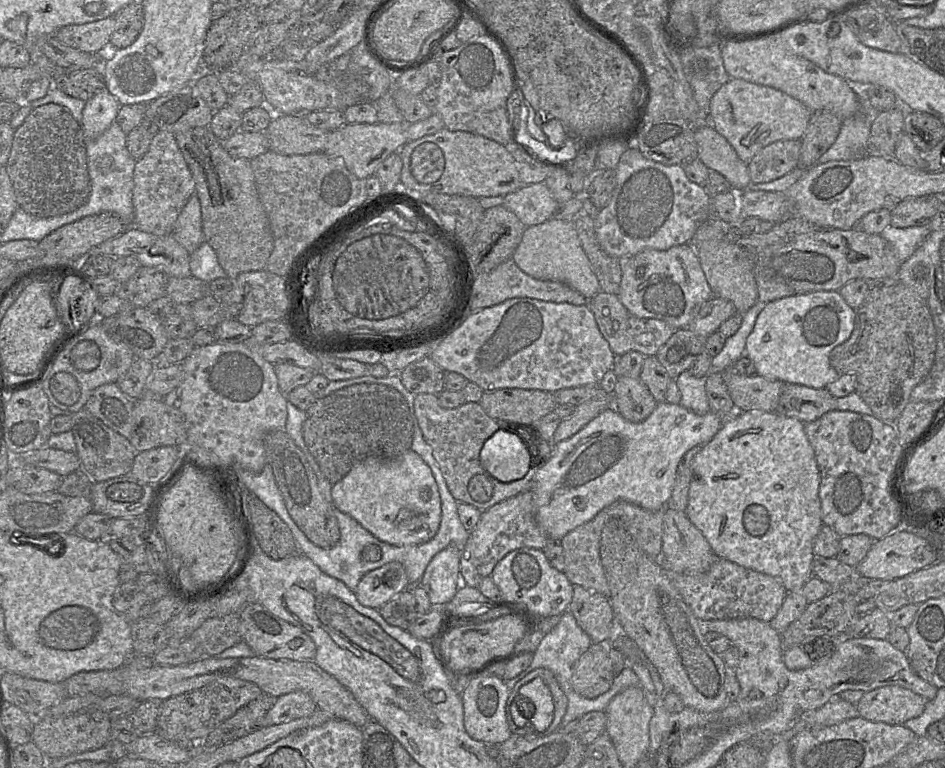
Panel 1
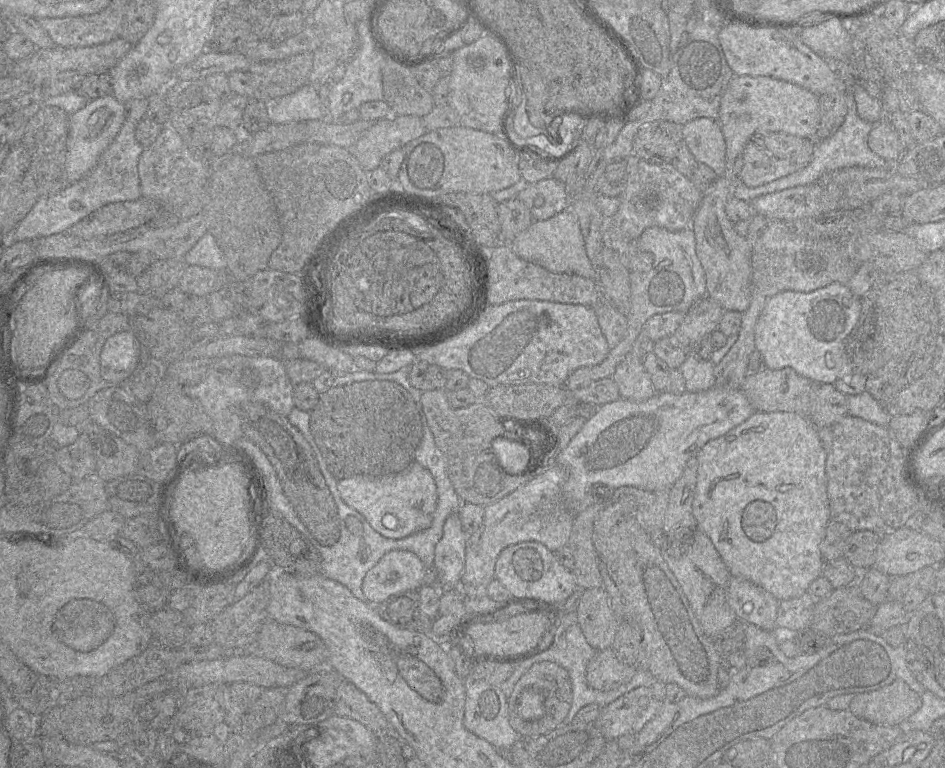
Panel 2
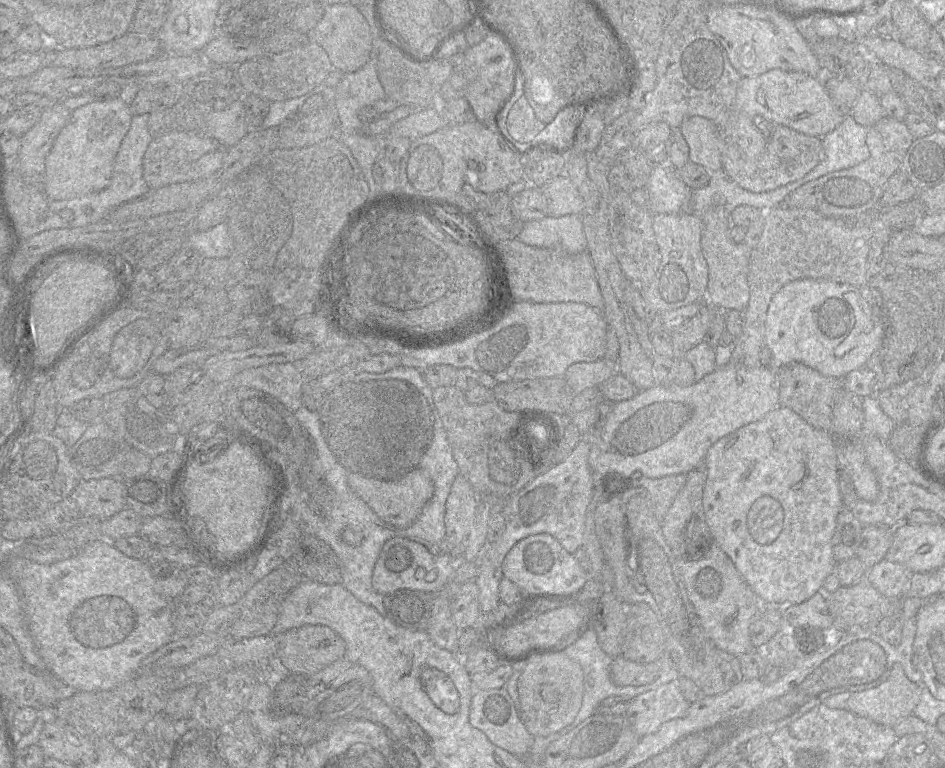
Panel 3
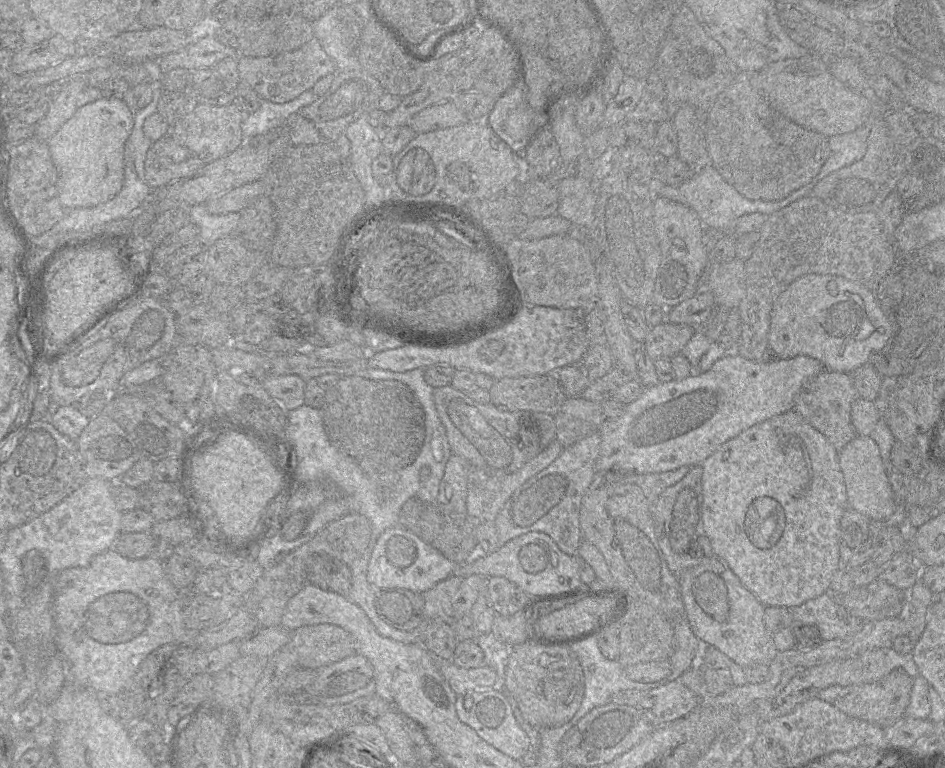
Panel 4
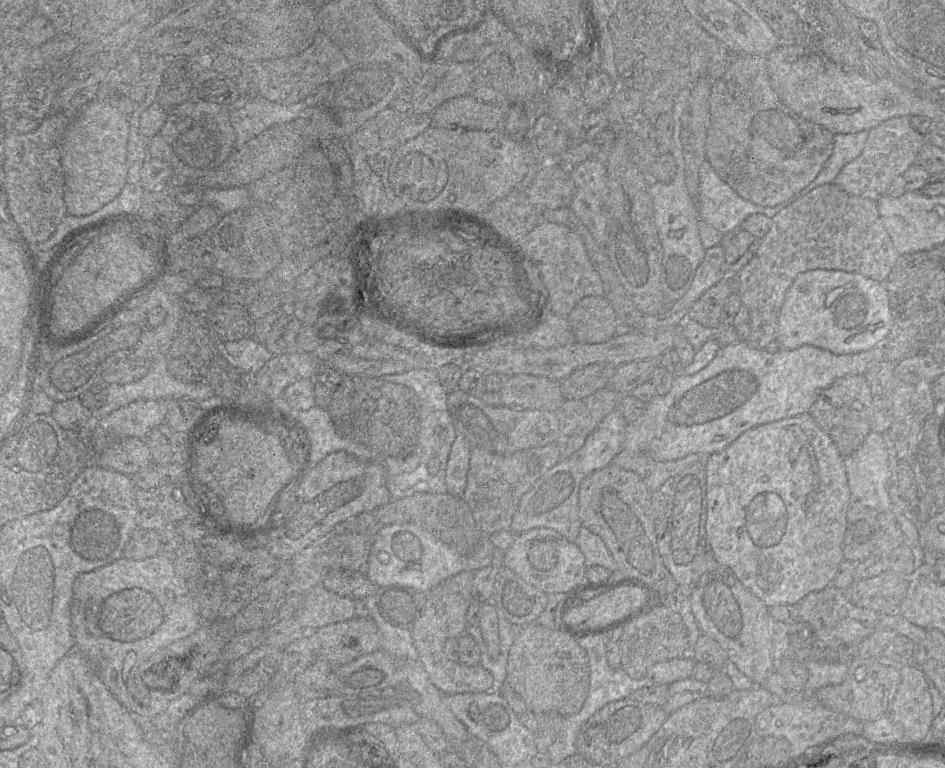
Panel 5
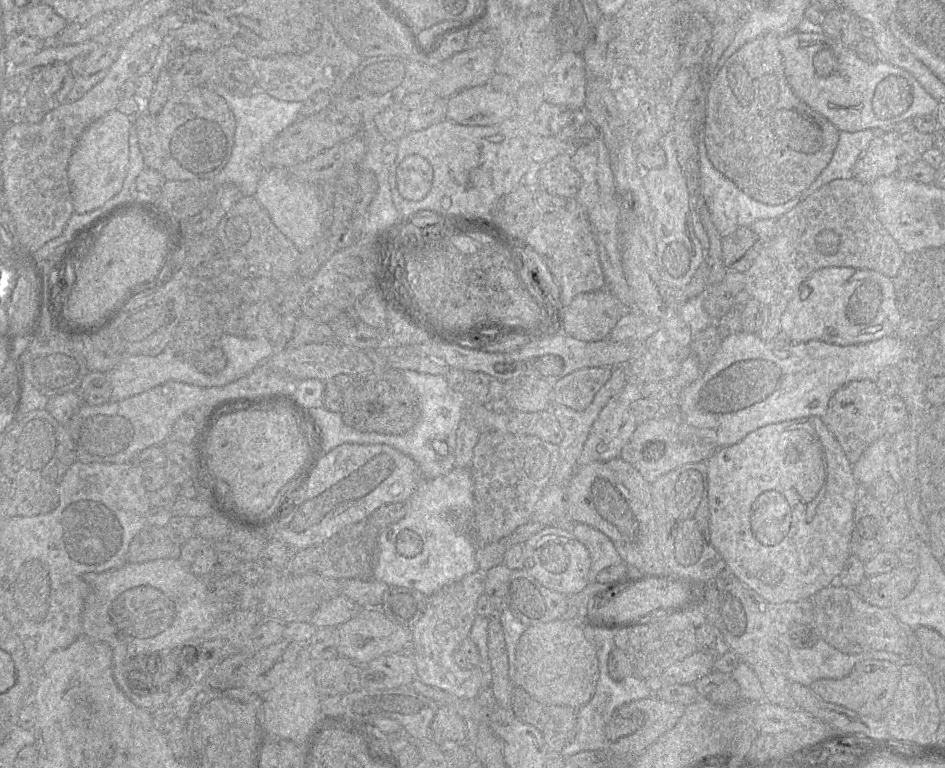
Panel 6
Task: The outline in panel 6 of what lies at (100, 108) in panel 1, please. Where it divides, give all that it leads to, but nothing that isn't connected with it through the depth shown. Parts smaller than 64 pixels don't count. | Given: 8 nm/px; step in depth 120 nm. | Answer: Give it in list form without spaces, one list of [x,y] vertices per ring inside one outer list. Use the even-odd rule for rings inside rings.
[[[113,109],[90,124],[82,133],[68,164],[75,213],[83,214],[101,207],[122,189],[128,173],[131,126],[132,117]]]

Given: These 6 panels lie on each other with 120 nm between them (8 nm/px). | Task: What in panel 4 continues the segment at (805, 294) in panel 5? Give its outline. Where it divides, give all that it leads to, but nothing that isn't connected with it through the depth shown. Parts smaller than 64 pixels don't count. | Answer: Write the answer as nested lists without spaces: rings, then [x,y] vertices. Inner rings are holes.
[[[806,274],[794,280],[774,302],[768,335],[769,346],[779,359],[805,355],[820,361],[824,370],[851,373],[868,363],[891,335],[891,324],[871,289],[836,275]]]

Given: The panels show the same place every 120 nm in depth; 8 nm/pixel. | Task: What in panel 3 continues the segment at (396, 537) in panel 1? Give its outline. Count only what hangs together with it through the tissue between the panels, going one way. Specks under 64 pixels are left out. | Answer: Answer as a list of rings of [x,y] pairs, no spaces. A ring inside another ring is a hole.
[[[419,468],[393,481],[382,481],[356,473],[348,473],[347,483],[351,491],[363,500],[384,524],[395,529],[409,527],[434,492],[433,481]]]

